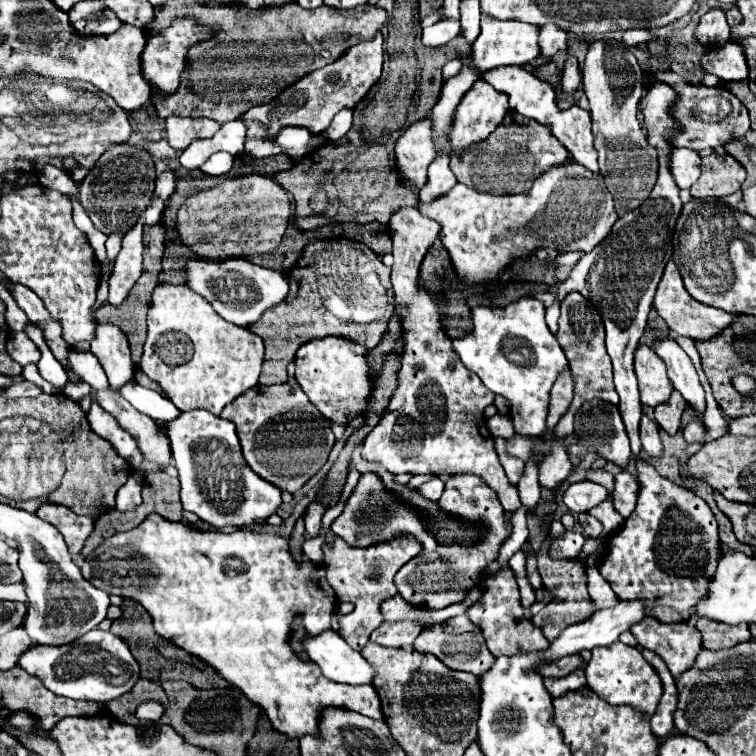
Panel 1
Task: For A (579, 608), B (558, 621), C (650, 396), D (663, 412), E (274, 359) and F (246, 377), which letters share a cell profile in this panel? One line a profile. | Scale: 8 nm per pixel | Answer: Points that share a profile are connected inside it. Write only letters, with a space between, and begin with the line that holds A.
A B
C
D
E
F

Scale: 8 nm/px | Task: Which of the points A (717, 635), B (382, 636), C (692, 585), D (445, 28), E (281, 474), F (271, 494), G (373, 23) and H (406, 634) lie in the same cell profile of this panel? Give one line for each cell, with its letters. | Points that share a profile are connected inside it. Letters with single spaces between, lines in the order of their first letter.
A
B H
C
D
E
F
G

